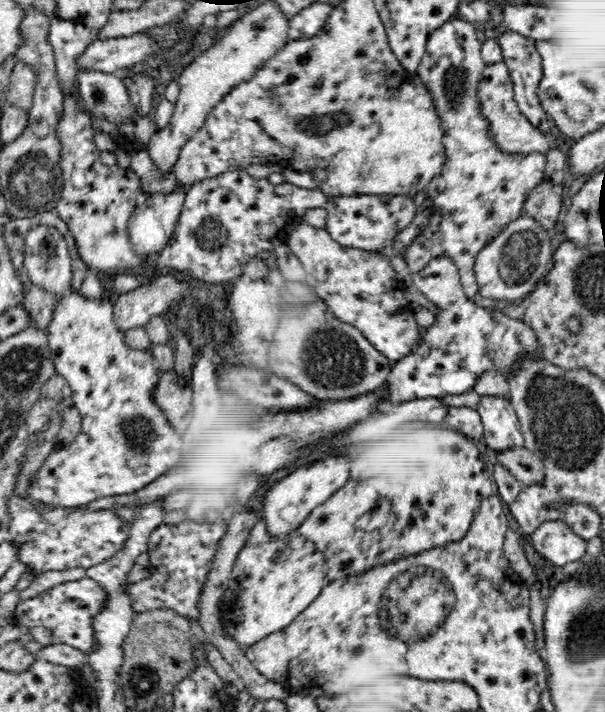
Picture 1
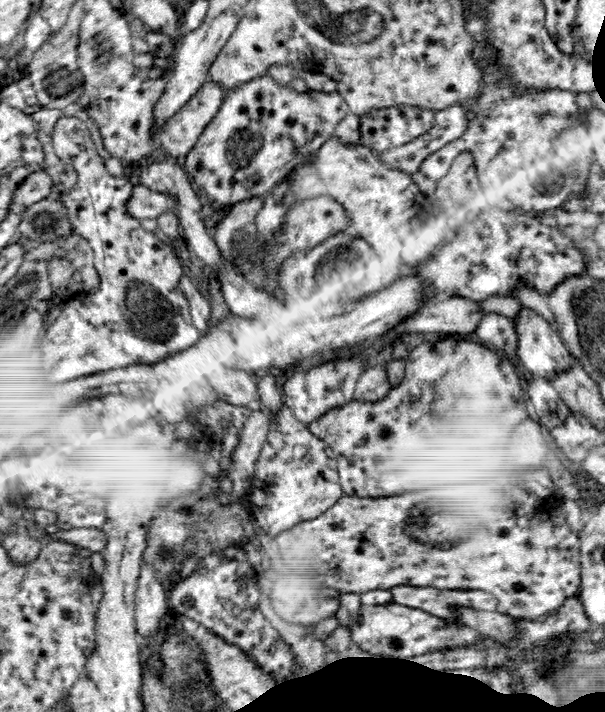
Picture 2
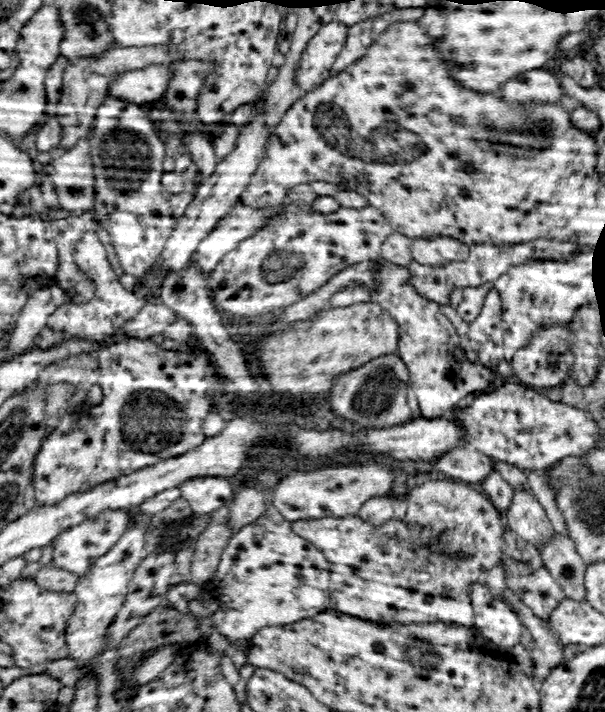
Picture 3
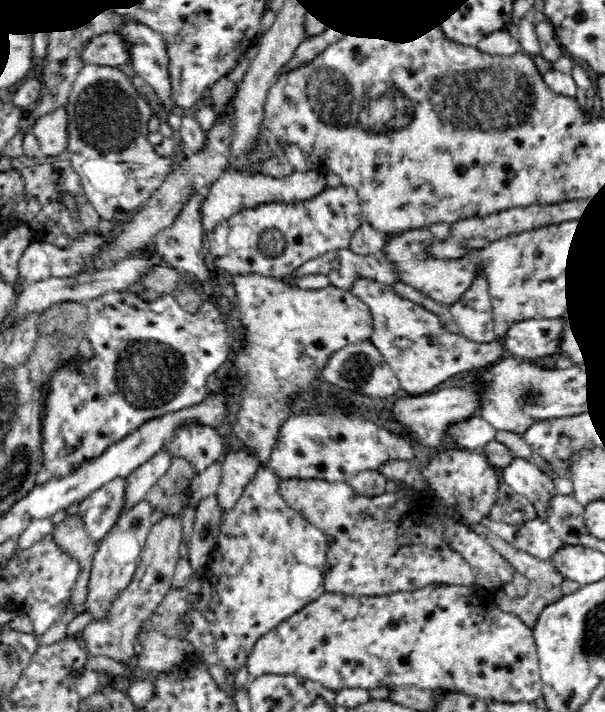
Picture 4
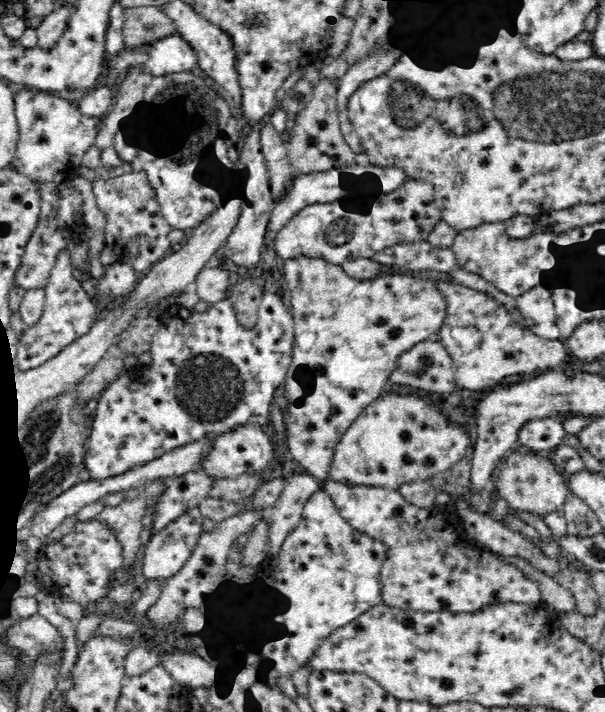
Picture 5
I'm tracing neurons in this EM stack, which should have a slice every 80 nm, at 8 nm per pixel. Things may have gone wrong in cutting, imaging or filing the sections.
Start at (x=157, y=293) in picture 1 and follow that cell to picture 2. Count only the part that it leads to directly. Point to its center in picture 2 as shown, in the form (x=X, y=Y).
(x=144, y=204)

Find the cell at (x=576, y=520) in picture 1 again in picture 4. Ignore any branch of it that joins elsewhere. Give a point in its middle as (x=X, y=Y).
(x=600, y=516)

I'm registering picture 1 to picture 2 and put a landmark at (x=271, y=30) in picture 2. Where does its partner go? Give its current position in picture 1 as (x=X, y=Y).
(x=236, y=134)

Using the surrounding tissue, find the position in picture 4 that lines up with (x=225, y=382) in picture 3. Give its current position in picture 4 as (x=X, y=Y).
(x=226, y=337)

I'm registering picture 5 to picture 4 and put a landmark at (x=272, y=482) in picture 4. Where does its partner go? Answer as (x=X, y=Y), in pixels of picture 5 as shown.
(x=333, y=498)

